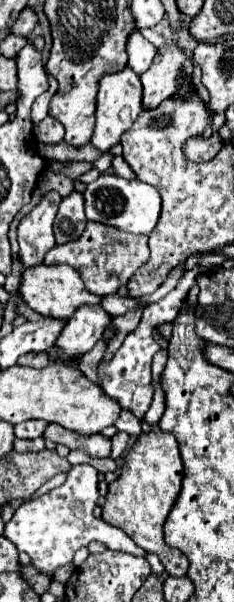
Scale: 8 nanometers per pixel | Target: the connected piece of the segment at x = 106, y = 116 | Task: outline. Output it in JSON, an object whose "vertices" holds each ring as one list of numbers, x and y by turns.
{"vertices":[[125,66,123,70,115,74,105,74,99,82,99,94,97,94,97,124,95,134,91,138,91,144,97,146,101,152,107,152,113,144,119,142,121,134,135,122,139,112,143,110,143,86,139,76]]}

